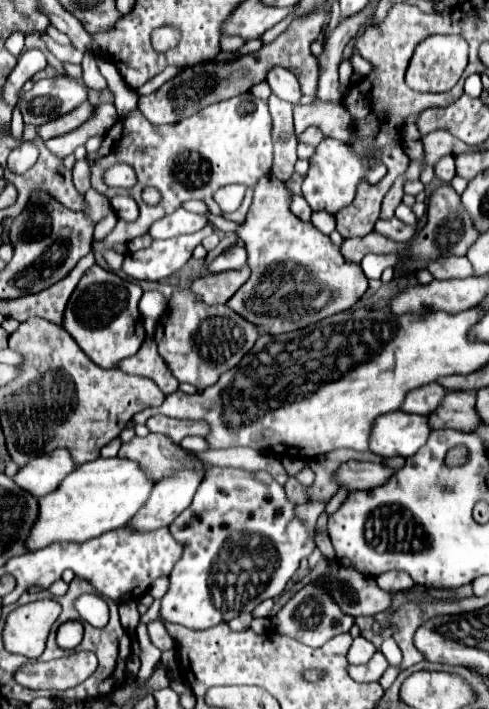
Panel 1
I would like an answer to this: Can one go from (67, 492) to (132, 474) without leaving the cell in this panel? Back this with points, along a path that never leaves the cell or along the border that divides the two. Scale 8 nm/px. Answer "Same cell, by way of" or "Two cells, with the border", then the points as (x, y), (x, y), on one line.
Same cell, by way of (73, 484)

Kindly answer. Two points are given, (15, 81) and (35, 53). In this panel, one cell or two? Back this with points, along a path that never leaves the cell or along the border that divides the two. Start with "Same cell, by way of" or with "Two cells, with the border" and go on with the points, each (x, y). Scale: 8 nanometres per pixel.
Same cell, by way of (22, 67)

